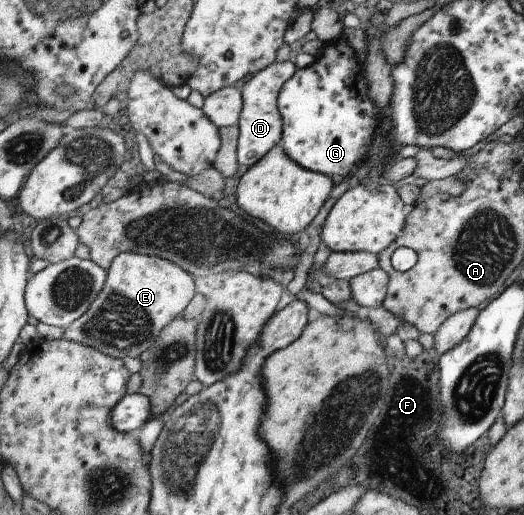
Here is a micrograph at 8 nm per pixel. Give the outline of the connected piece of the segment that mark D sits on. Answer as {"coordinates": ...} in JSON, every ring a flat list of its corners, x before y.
{"coordinates":[[285,60,273,61,264,69,253,73,240,89,241,110,237,121,237,162,244,167,254,165,269,149,280,143,282,120,277,108,277,95,285,81,296,71,296,65]]}

